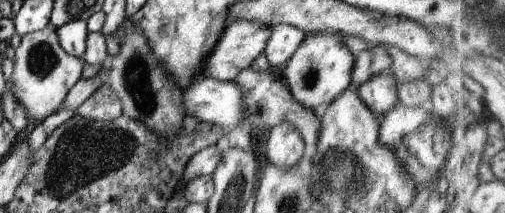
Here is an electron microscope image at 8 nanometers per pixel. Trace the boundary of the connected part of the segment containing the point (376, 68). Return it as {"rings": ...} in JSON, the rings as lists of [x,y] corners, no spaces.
{"rings":[[[372,45],[370,50],[359,48],[352,67],[350,89],[357,92],[360,85],[366,83],[368,79],[372,79],[384,71],[390,71],[391,65],[392,57],[384,46]]]}

